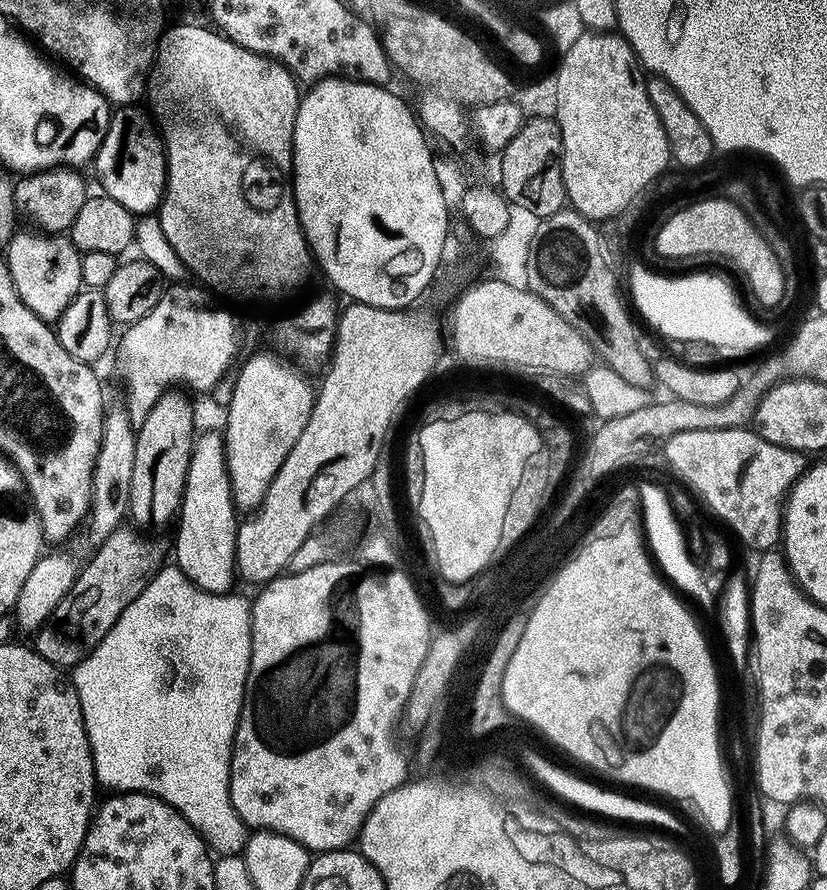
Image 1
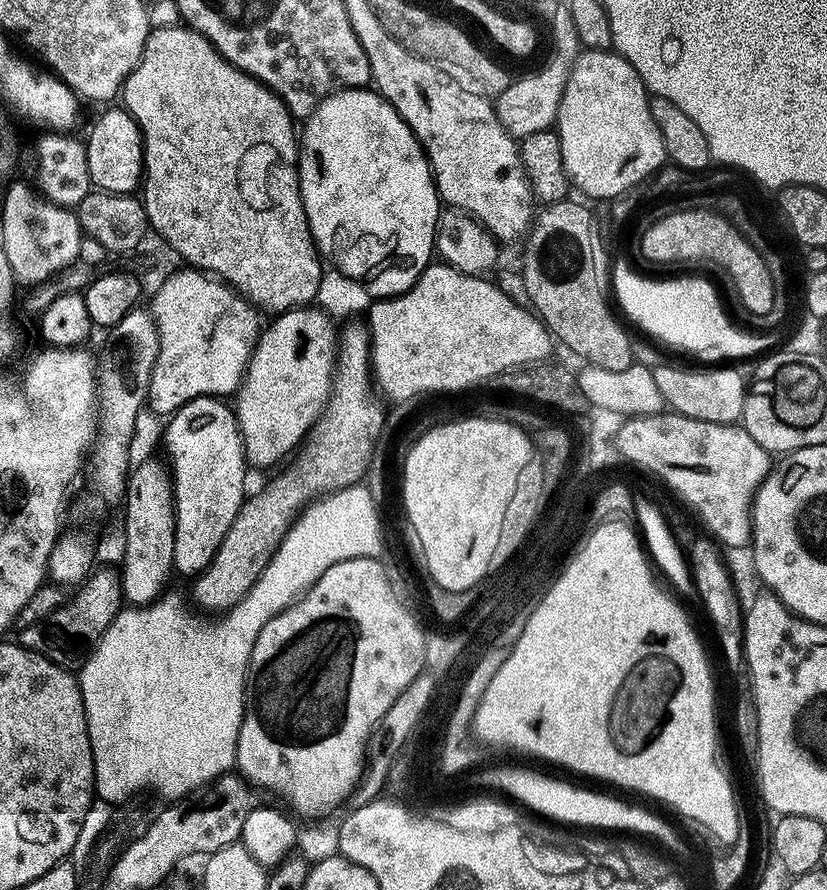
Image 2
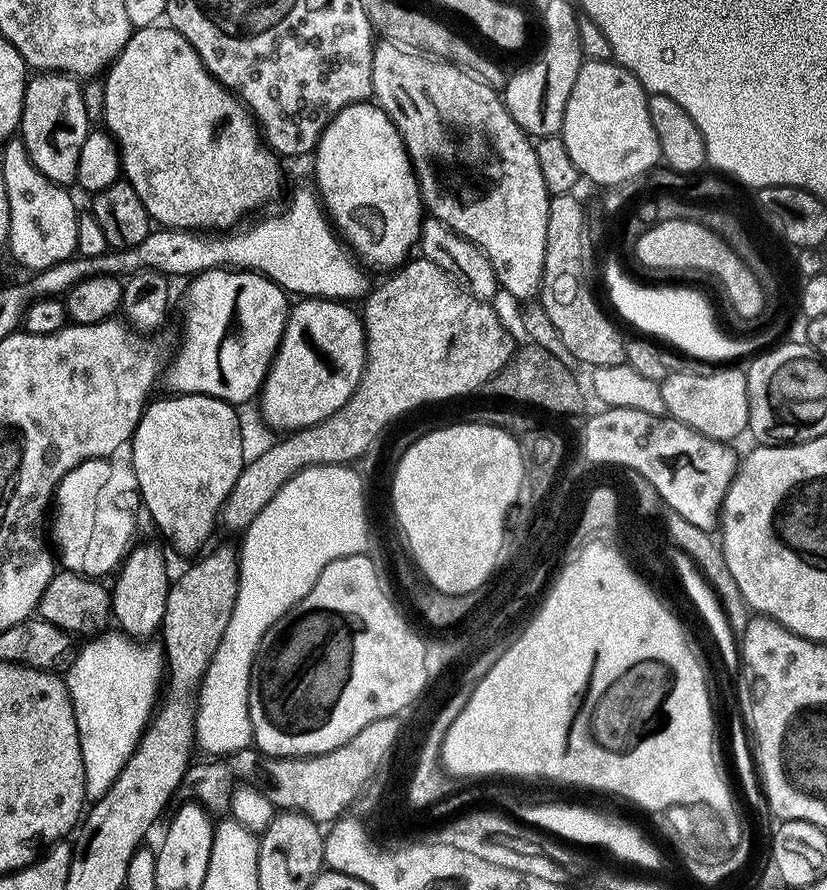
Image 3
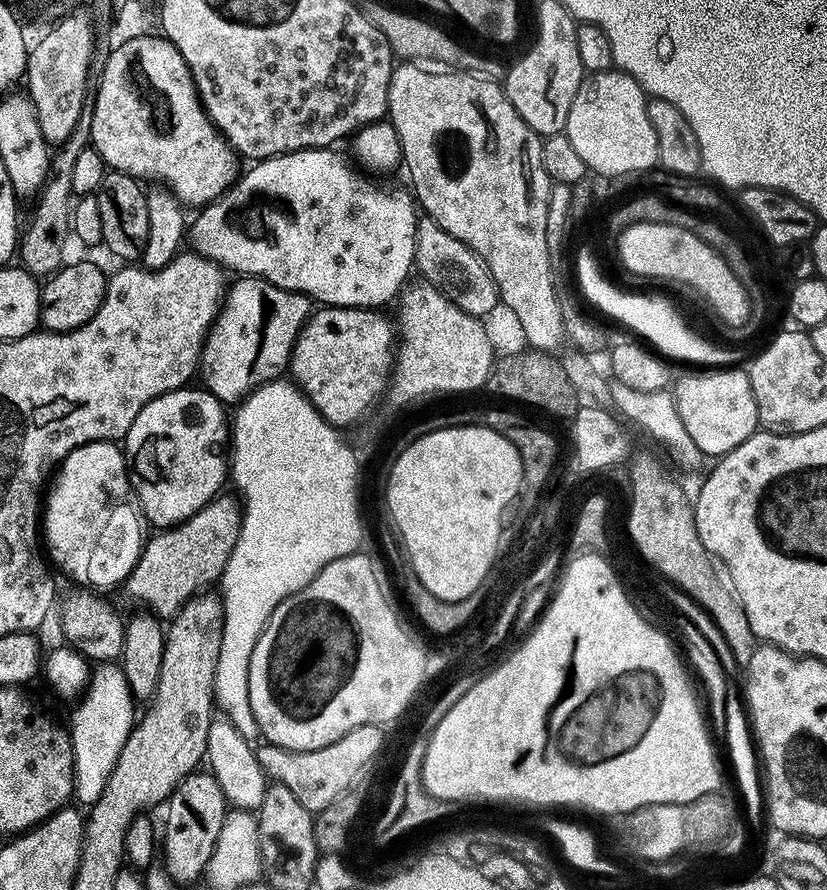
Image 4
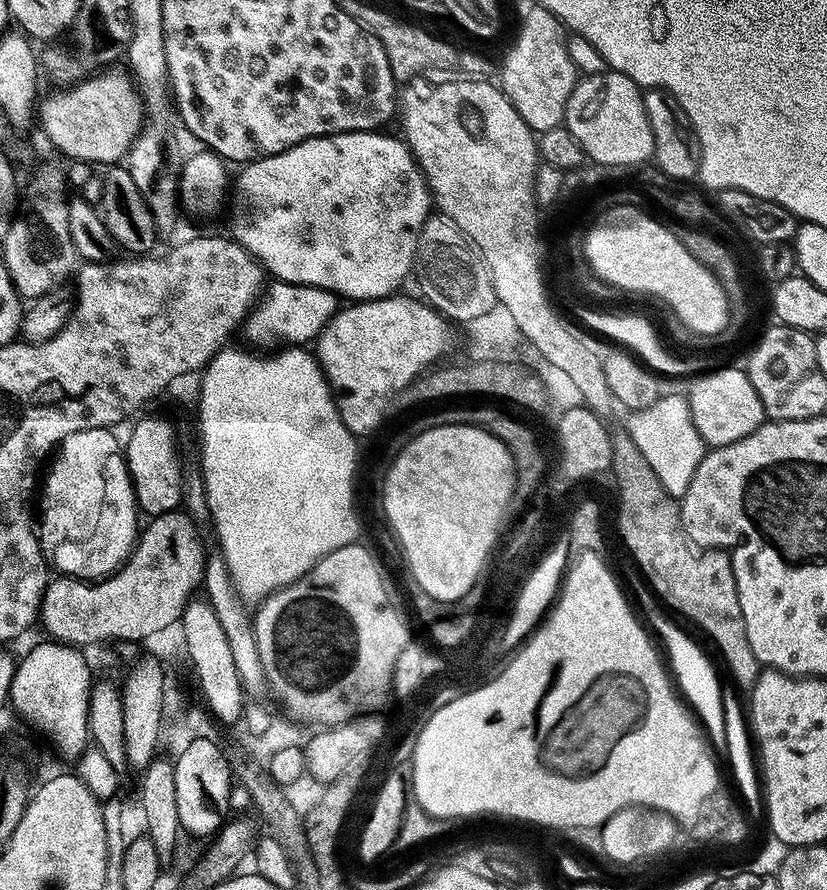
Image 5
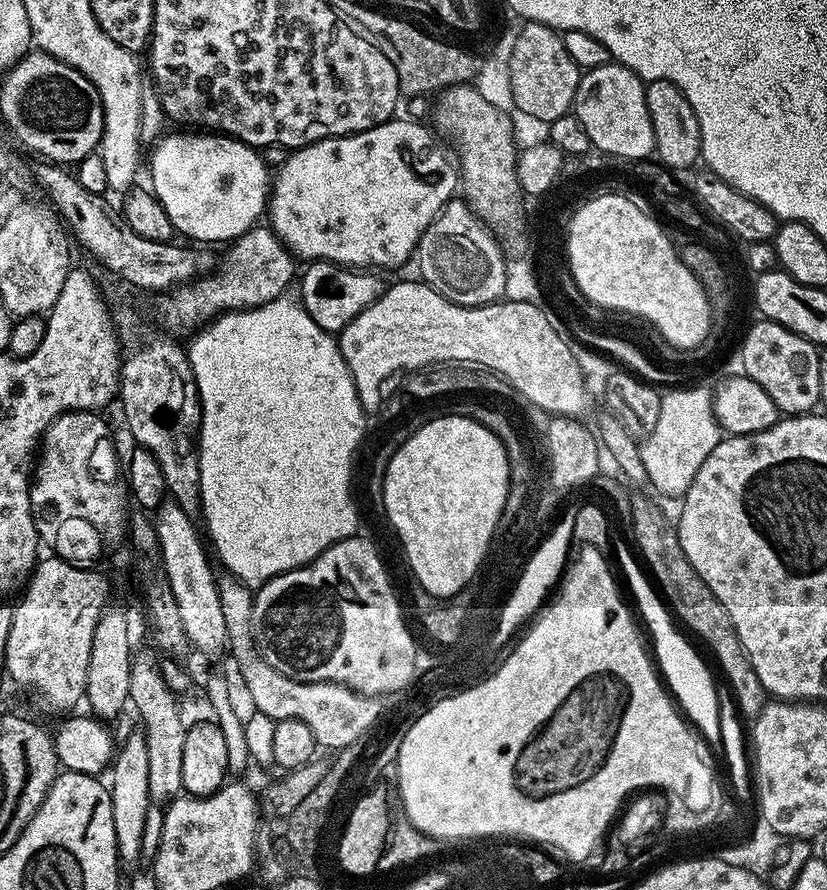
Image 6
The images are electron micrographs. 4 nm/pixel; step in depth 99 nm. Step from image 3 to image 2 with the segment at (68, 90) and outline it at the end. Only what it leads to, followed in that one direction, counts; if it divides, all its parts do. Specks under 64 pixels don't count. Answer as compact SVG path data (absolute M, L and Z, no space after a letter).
M48 130L32 145L25 147L22 152L22 172L25 172L27 183L31 184L45 200L57 204L59 208L75 210L86 198L88 192L93 191L90 171L87 166L87 150L85 141L76 134L65 134L60 130Z

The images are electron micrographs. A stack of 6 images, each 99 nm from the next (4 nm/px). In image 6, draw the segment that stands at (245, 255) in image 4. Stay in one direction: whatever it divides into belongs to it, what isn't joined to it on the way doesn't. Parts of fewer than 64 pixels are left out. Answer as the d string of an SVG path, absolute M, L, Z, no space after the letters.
M393 118L386 121L385 124L376 124L364 132L355 132L349 136L332 136L328 140L319 140L313 144L306 145L304 148L295 149L289 155L292 157L277 172L275 169L274 179L270 184L270 195L266 205L266 220L278 239L287 246L288 251L292 253L293 257L299 258L301 261L304 259L304 262L328 260L332 264L339 264L343 267L355 268L357 270L396 268L399 264L404 264L407 260L409 263L413 259L416 244L422 238L426 226L430 226L433 218L444 209L445 204L449 200L453 199L455 192L452 191L455 188L457 191L458 164L450 155L449 149L438 139L437 133L427 123L421 122L419 119L400 119Z

